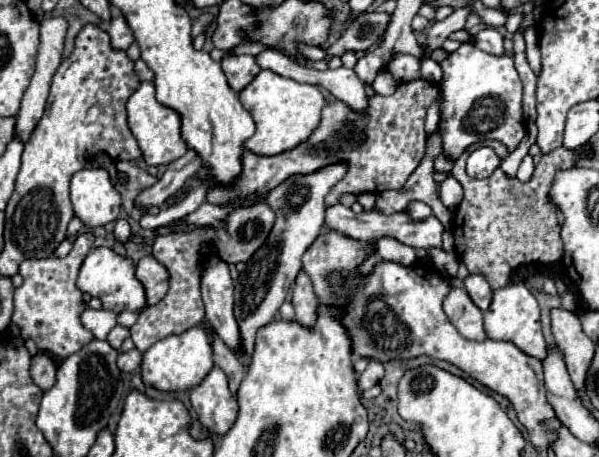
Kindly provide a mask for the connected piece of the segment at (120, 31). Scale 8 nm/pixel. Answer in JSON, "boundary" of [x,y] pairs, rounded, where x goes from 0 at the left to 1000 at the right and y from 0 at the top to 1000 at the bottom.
{"boundary":[[[195,35],[195,39],[185,44],[185,57],[182,57],[179,74],[182,74],[185,101],[189,101],[192,109],[212,109],[215,96],[222,92],[222,70],[219,70],[219,61],[212,57],[212,48],[209,48],[205,35]]]}

